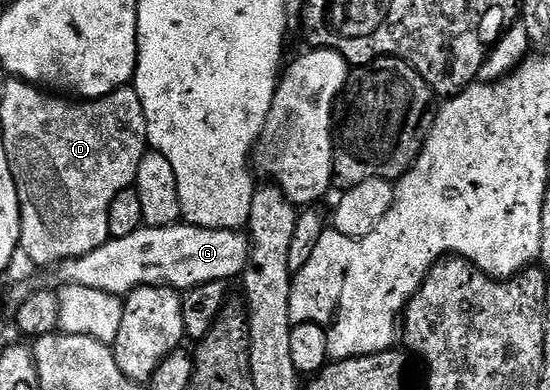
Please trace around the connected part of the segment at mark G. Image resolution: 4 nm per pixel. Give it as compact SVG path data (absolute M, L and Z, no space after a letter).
M176 223L169 227L140 227L125 238L110 238L97 251L60 262L57 277L63 285L93 287L118 297L143 285L167 285L176 291L195 289L207 282L238 278L249 264L249 237L234 229L202 229Z

